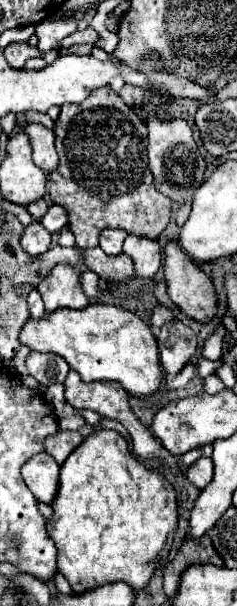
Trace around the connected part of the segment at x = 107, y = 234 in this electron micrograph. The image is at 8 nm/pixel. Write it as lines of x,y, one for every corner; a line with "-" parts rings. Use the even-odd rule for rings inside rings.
106,228
100,232
100,248
110,254
110,256
118,256
122,254
122,242
128,234
124,234
124,230
112,230
112,228

